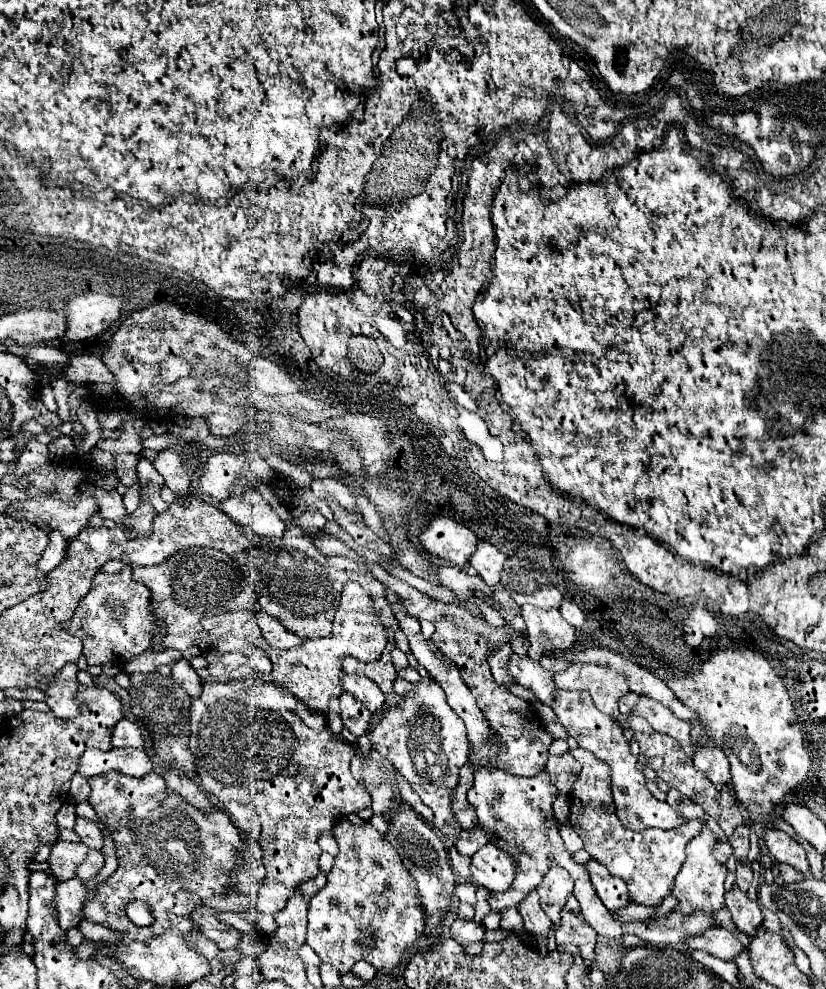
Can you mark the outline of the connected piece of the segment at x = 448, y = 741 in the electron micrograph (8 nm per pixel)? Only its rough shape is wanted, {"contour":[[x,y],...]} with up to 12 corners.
{"contour":[[421,681],[369,732],[371,746],[459,834],[449,790],[465,724]]}

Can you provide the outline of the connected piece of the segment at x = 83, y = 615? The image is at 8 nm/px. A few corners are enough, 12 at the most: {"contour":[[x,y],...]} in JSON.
{"contour":[[97,572],[63,628],[87,664],[123,666],[151,646],[149,590]]}

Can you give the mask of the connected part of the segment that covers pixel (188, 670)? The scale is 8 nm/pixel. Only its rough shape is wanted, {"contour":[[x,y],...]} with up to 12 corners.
{"contour":[[185,660],[173,662],[171,676],[191,698],[201,694],[201,678]]}

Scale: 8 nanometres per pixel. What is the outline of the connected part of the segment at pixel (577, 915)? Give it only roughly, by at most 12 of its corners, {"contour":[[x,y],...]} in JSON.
{"contour":[[577,898],[561,912],[557,944],[579,946],[591,964],[597,932],[585,924]]}

